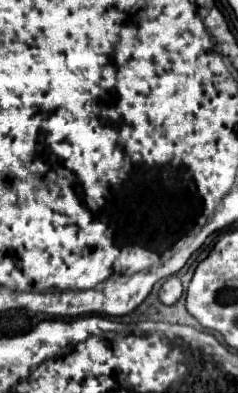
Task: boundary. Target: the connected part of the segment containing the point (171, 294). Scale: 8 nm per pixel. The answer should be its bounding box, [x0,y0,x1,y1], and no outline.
[158,276,182,306]

